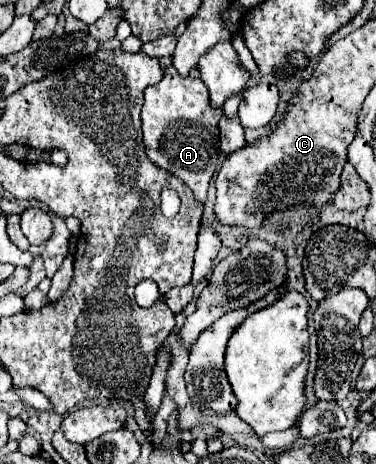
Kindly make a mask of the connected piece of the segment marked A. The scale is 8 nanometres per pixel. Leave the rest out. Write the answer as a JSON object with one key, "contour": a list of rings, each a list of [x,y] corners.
{"contour":[[[169,66],[161,82],[145,88],[141,120],[147,156],[159,168],[165,168],[173,176],[181,178],[201,204],[207,202],[209,180],[217,168],[217,124],[221,116],[223,112],[209,108],[209,92],[197,68],[193,68],[187,76],[181,76],[173,66]]]}

